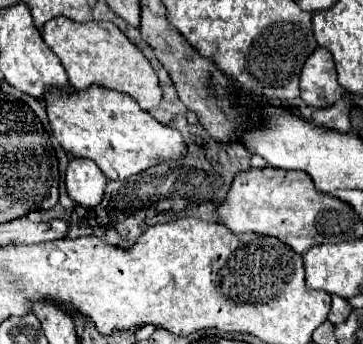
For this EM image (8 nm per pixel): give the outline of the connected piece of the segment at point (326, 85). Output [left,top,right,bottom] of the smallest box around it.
[301,47,345,107]

